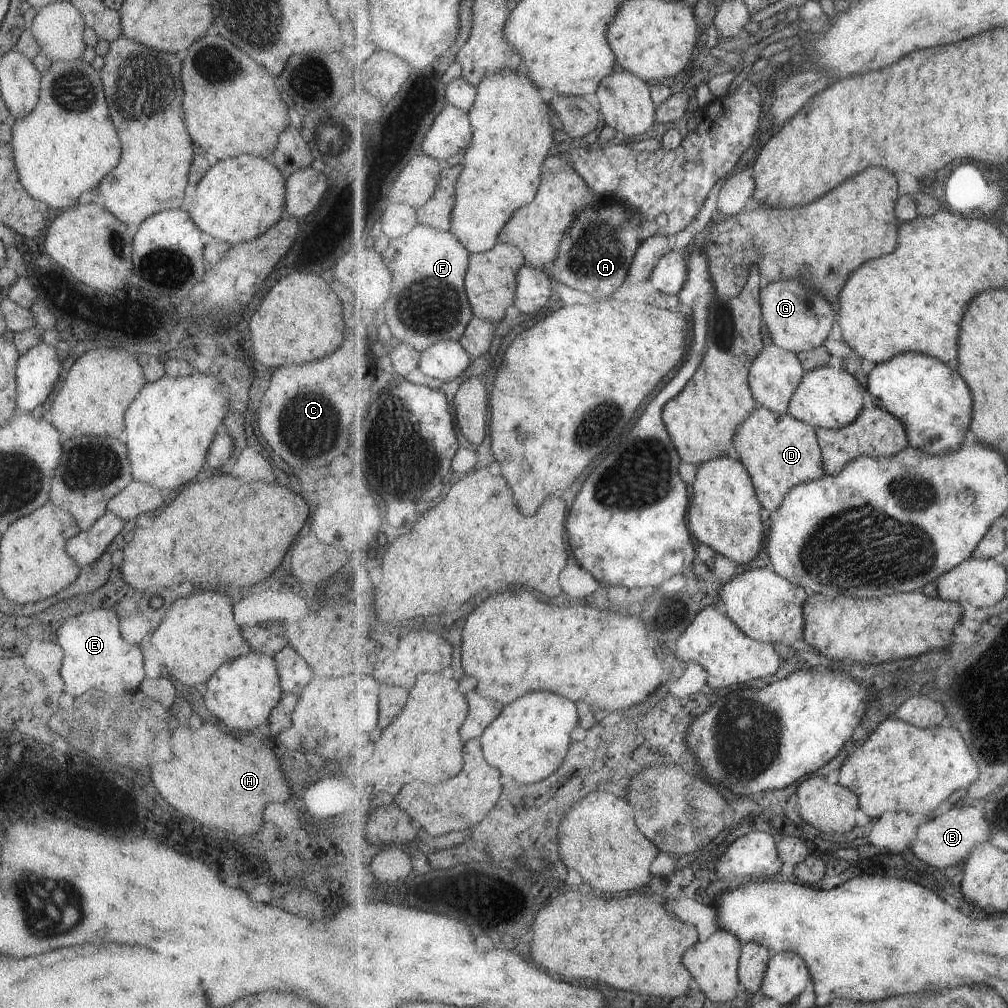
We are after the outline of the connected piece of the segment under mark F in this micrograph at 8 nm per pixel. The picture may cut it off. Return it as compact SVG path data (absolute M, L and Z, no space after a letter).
M421 223L407 236L387 242L387 250L381 253L393 270L393 298L388 298L381 312L387 314L389 328L420 353L441 341L459 341L475 316L466 289L472 252L453 231L438 231Z

